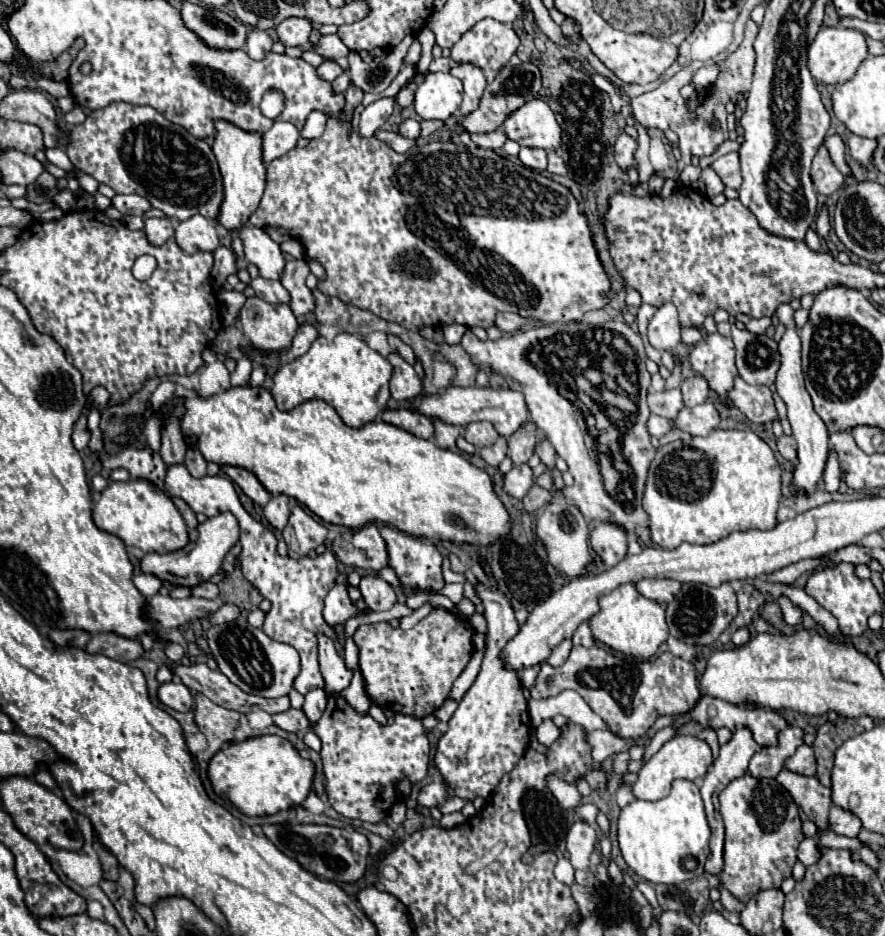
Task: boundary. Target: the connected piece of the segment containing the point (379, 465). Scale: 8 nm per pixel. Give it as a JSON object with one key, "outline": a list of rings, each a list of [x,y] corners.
{"outline":[[[230,387],[208,399],[186,399],[182,435],[190,433],[198,437],[198,449],[206,461],[238,465],[252,471],[268,493],[294,497],[326,523],[358,529],[366,523],[382,521],[414,537],[470,543],[476,547],[488,547],[512,531],[508,511],[494,493],[490,475],[474,467],[460,453],[440,449],[430,439],[414,437],[384,421],[370,421],[360,429],[352,429],[340,419],[332,405],[320,399],[304,401],[292,411],[282,413],[264,387]]]}

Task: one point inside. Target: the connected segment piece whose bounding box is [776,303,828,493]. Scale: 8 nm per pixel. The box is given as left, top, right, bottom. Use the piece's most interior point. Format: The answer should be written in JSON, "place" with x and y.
{"place":[808,429]}

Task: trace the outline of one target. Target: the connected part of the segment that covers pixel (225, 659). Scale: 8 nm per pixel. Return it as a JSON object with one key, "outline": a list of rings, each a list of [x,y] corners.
{"outline":[[[244,617],[224,625],[212,625],[206,639],[220,671],[246,693],[260,697],[284,697],[290,693],[292,683],[300,673],[298,651],[286,643],[270,639],[262,629],[252,627]]]}

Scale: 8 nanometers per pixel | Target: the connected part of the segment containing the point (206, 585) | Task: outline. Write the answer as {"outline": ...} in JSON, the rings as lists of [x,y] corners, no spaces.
{"outline":[[[204,581],[196,587],[192,587],[192,595],[194,597],[206,597],[206,599],[218,599],[218,585],[214,585],[212,581]]]}

